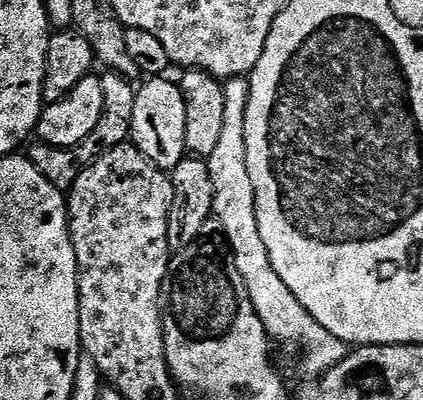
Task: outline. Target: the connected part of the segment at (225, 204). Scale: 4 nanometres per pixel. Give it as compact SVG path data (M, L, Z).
M234 76L233 79L223 84L223 89L225 90L225 123L223 124L221 139L214 148L213 154L206 157L209 178L213 178L214 219L216 221L219 219L219 224L223 227L224 234L227 235L225 237L226 243L231 249L232 256L235 257L237 270L241 270L241 278L245 278L245 290L249 290L249 302L253 302L253 310L257 310L257 318L261 318L268 336L275 342L284 340L287 344L300 344L304 352L303 368L307 371L306 375L311 378L321 376L347 357L349 345L341 338L329 334L329 330L325 330L325 326L321 326L317 322L317 318L313 318L313 314L309 314L309 310L305 310L305 306L301 306L301 302L297 302L297 298L289 290L289 286L285 286L285 282L281 282L277 270L273 270L273 262L269 262L269 250L265 250L265 242L261 238L261 230L257 226L255 191L253 190L253 182L249 179L249 166L245 154L245 110L249 106L251 82L250 79L242 76Z

